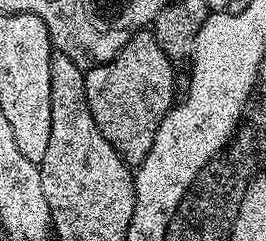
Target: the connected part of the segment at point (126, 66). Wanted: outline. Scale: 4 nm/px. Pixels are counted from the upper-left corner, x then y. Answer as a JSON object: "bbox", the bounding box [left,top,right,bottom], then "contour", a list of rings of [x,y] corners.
{"bbox":[85,28,177,168],"contour":[[[145,28],[136,31],[125,41],[118,56],[91,67],[85,73],[86,104],[90,104],[90,116],[94,116],[98,132],[102,132],[106,140],[110,140],[114,152],[118,152],[118,156],[122,156],[122,160],[128,163],[129,167],[135,168],[142,160],[146,160],[146,152],[150,152],[150,144],[154,144],[154,136],[158,136],[162,120],[174,105],[174,99],[177,97],[176,74],[172,70],[175,70],[174,63],[166,56],[166,52],[162,52],[162,44],[158,44],[155,33]]]}

